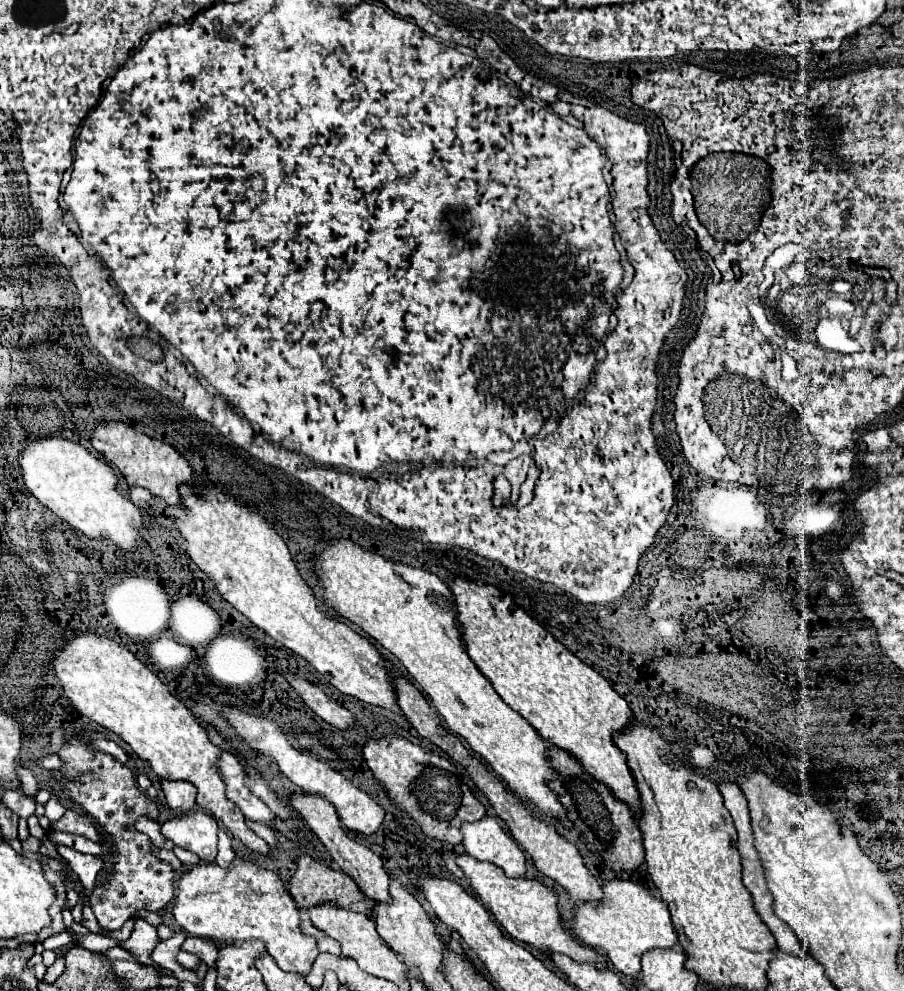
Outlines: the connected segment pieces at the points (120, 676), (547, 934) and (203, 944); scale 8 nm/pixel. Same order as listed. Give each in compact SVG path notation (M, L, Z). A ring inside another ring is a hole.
M78 634L56 656L54 668L66 696L80 714L116 732L142 760L152 764L162 780L192 782L198 788L198 806L204 812L220 820L250 850L264 856L272 854L270 846L246 826L240 808L226 800L226 784L222 784L222 774L216 768L220 748L210 742L196 716L130 650L96 634Z
M458 854L456 864L468 876L480 902L496 916L496 920L506 928L506 932L518 942L526 942L542 952L566 954L576 962L596 962L598 966L606 964L602 954L582 946L574 936L570 936L570 932L562 928L558 906L556 906L558 898L544 884L530 878L510 878L498 866L474 860L470 854Z
M186 936L182 950L186 952L194 952L198 954L210 968L216 968L216 958L218 958L218 948L214 946L212 940L204 940L204 938L194 938L194 936Z

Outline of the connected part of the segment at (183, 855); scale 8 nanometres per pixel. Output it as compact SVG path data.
M174 846L174 854L178 856L178 860L184 864L184 866L190 866L190 864L198 864L200 858L196 854L192 854L190 850L182 850L178 846Z

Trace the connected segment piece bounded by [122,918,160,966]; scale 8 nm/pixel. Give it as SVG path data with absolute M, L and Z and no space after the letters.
M138 918L136 924L134 924L134 932L132 936L122 944L122 948L134 952L138 956L138 962L140 964L146 964L146 966L152 966L152 958L150 958L150 952L160 944L160 938L158 938L158 932L152 924L148 924L146 920Z

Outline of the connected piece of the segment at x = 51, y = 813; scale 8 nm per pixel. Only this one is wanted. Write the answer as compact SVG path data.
M51 796L45 805L45 816L52 822L59 820L65 812L65 806L62 800L56 796Z

